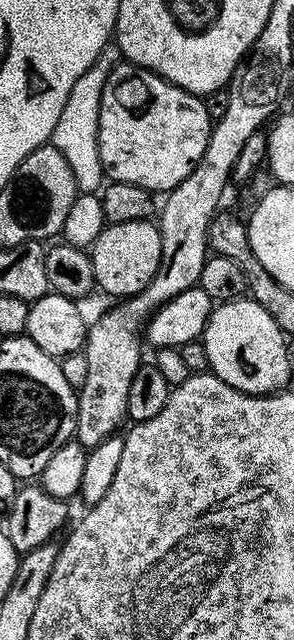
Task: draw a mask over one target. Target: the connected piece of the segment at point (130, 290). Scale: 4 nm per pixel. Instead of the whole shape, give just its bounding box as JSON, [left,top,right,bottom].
[88,220,160,299]

